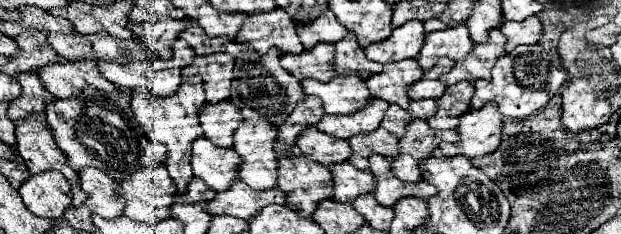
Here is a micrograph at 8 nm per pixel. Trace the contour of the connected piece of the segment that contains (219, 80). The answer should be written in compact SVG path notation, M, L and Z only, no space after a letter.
M193 62L187 68L183 68L183 74L187 74L187 76L201 74L207 102L215 104L215 102L229 98L229 88L231 88L231 78L233 78L233 62L225 62L225 64Z

